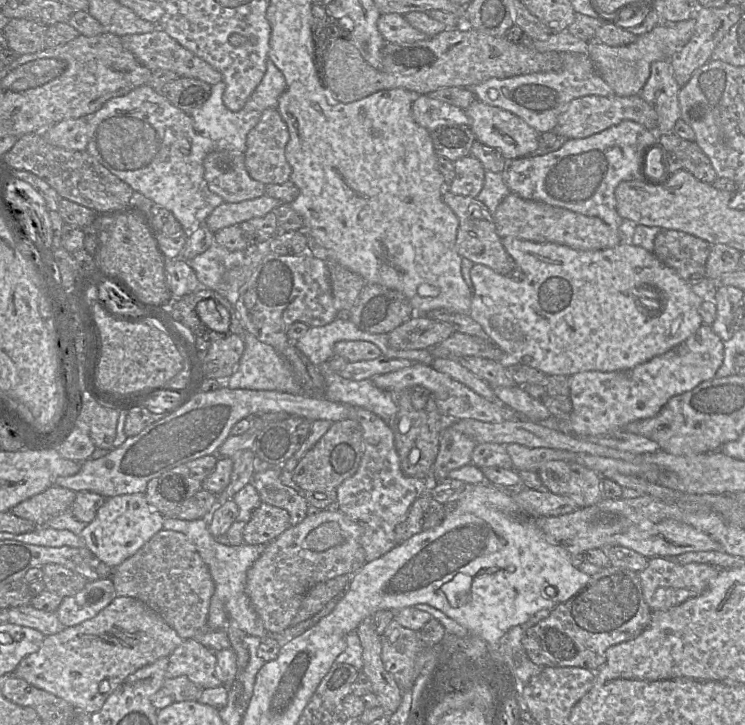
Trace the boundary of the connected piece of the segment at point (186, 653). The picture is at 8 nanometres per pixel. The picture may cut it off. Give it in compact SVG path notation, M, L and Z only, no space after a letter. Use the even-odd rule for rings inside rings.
M187 639L168 657L166 679L184 676L201 689L222 685L218 678L215 652L196 641Z

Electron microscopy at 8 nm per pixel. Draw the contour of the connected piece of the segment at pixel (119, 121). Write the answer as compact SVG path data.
M269 59L265 74L238 112L227 109L223 103L226 85L223 81L211 85L209 98L200 107L182 111L172 105L164 96L149 85L141 85L125 95L106 101L92 115L85 115L89 124L89 141L86 151L118 178L126 182L135 192L152 200L157 206L169 210L181 224L185 233L195 231L211 212L225 202L210 191L204 178L204 159L207 154L231 151L244 154L248 133L257 125L261 115L268 108L278 109L278 100L286 90L286 81L281 71Z

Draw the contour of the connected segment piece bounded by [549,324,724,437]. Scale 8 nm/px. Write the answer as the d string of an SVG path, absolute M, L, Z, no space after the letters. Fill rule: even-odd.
M702 324L689 338L668 352L634 368L612 372L585 371L569 377L572 412L568 420L552 419L555 428L580 437L604 436L619 431L627 424L656 416L674 396L694 389L715 377L723 363L724 345L711 325Z

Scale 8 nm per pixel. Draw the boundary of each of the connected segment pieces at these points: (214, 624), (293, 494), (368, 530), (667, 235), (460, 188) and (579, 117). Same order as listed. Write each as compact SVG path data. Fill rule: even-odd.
M167 517L164 519L163 529L186 535L195 545L209 569L215 584L215 592L211 598L207 620L207 626L210 629L222 629L226 631L228 623L232 622L247 635L256 636L261 639L271 636L265 629L260 616L255 611L246 593L247 571L263 553L265 546L245 543L239 546L230 546L225 535L214 537L210 533L206 519L189 521L176 517Z
M280 467L255 472L250 483L257 490L261 502L282 508L289 513L292 526L298 525L310 513L305 497L282 483Z
M349 407L348 418L357 421L362 428L363 454L357 472L338 486L335 508L361 526L360 544L364 550L366 562L370 562L396 545L395 527L405 518L418 495L424 489L429 492L429 482L428 479L417 480L402 473L394 442L394 432L380 417L363 408Z
M662 229L654 239L654 255L683 280L708 292L706 262L711 244L699 237L674 229Z
M473 155L461 157L454 161L455 177L446 189L454 194L476 198L480 193L486 169Z
M616 94L611 96L586 95L575 98L563 109L552 131L566 139L585 138L624 120L635 121L656 132L657 113L640 94L633 96L618 96Z

